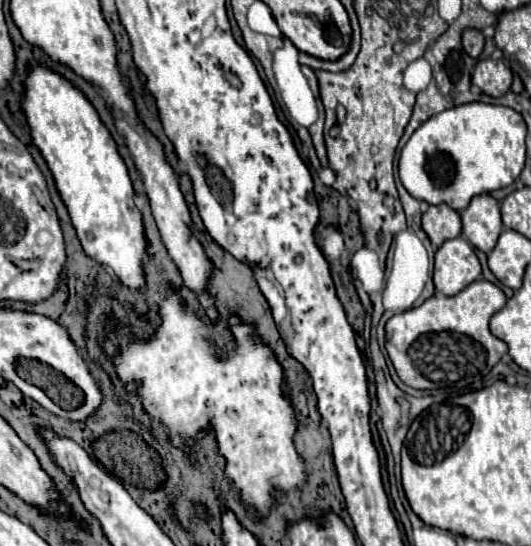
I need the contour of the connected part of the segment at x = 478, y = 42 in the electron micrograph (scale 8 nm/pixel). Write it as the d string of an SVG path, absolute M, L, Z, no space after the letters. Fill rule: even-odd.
M466 29L464 35L462 35L462 45L464 45L464 51L472 57L472 59L478 59L482 49L484 49L484 35L482 31L478 29Z

